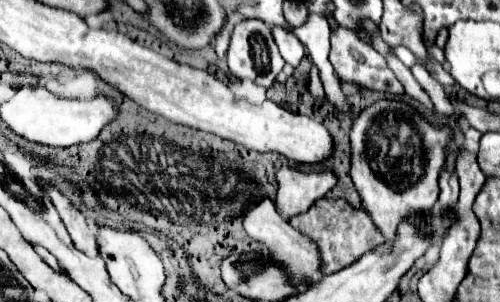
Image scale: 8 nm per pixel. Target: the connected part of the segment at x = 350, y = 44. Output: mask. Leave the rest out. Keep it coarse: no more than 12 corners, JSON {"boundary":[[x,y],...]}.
{"boundary":[[332,30],[340,84],[402,96],[386,60],[356,32]]}

